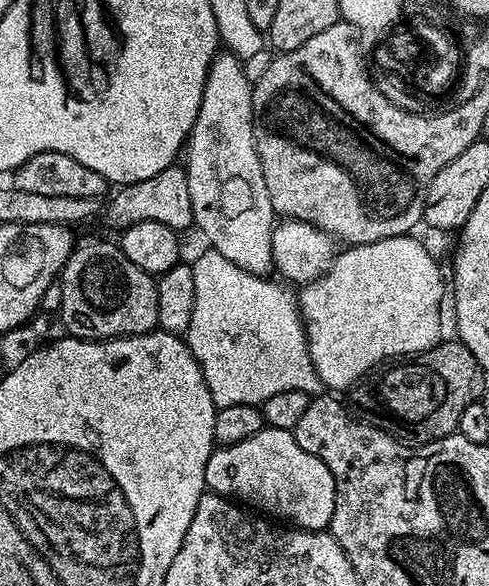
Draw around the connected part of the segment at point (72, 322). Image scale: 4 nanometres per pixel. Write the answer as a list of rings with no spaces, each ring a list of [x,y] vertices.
[[[115,241],[77,245],[58,281],[62,288],[58,313],[65,331],[73,338],[128,338],[131,334],[148,334],[158,327],[156,278],[130,264]]]

